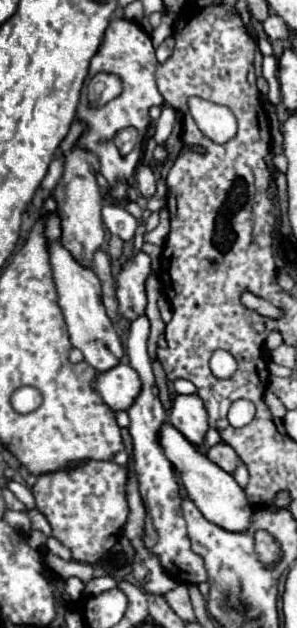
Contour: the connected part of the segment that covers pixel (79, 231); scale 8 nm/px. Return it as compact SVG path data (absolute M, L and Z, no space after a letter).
M75 121L71 125L71 133L61 143L61 153L65 155L65 171L63 171L61 181L53 189L53 195L57 199L59 215L61 215L61 223L63 223L63 245L73 253L73 257L77 257L77 261L81 261L81 265L91 267L93 253L101 247L101 243L105 239L103 221L101 221L103 199L99 193L99 185L95 181L95 173L98 172L100 164L96 157L91 162L91 152L87 153L87 151L75 147L77 133L81 133L81 125L77 125L77 121Z

